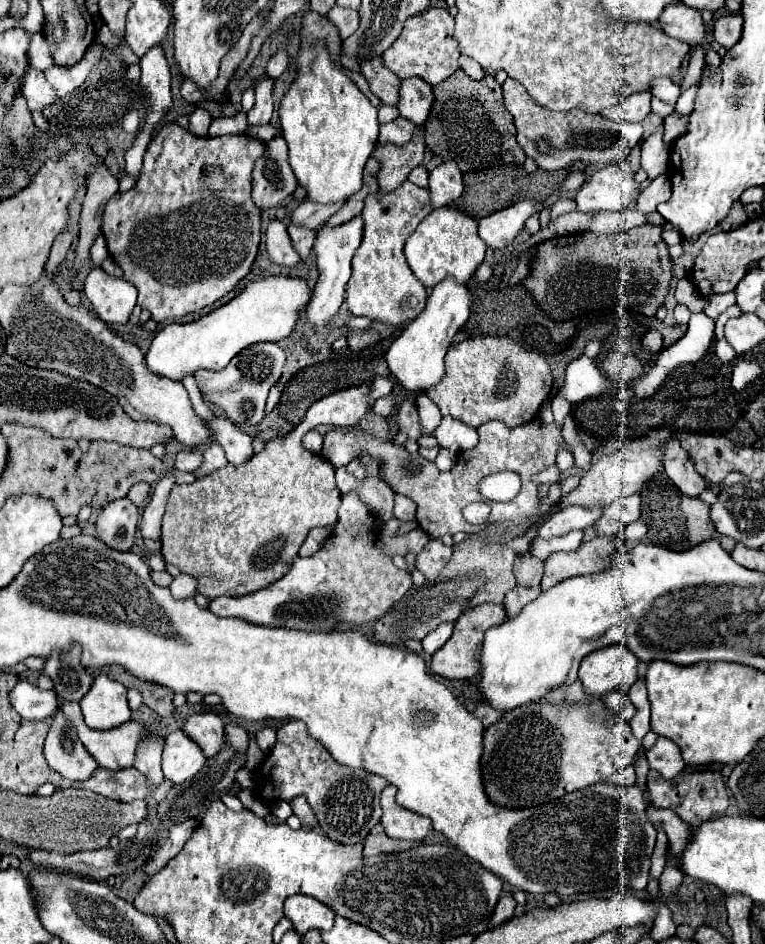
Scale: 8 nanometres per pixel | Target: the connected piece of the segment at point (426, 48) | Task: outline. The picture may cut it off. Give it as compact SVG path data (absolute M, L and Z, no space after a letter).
M427 9L421 15L409 17L403 25L403 33L399 39L383 53L385 65L399 77L421 77L429 85L439 85L441 81L449 79L457 69L457 59L459 59L459 49L457 41L453 39L453 17L449 15L447 9Z

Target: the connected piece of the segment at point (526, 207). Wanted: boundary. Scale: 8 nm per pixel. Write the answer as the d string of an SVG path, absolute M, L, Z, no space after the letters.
M519 201L507 209L491 213L479 221L479 237L491 249L507 249L519 231L525 227L525 221L537 213L537 201Z

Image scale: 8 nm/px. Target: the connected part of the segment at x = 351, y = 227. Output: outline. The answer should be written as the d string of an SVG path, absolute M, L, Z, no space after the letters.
M355 217L343 225L337 227L321 227L315 241L315 255L317 255L317 267L319 267L319 281L315 285L315 293L311 297L311 303L307 307L307 317L313 323L315 329L321 329L341 307L345 285L351 277L351 257L355 249L359 247L363 237L363 221L361 217Z

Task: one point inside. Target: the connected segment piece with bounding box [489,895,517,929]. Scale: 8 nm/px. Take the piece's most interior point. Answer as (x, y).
(504, 911)

